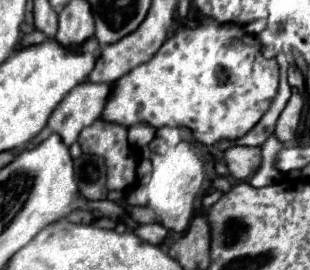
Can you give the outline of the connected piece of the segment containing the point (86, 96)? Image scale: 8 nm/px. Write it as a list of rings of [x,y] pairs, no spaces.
[[[94,82],[78,84],[56,106],[46,128],[38,136],[34,136],[24,148],[28,150],[36,148],[50,134],[58,134],[66,146],[72,146],[78,140],[82,128],[90,126],[94,120],[100,118],[108,94],[110,94],[110,84],[94,84]]]

